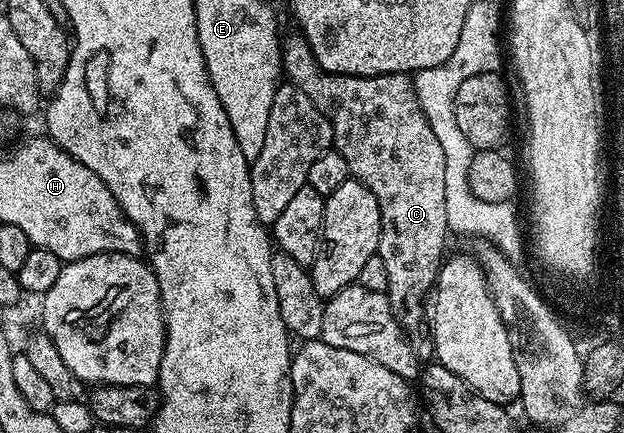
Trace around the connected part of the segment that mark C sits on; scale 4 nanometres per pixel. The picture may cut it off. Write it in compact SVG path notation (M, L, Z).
M298 33L286 36L282 44L282 70L286 78L301 89L321 109L335 133L334 150L340 151L349 165L351 175L365 184L377 197L381 209L381 237L378 255L385 261L389 285L385 292L399 326L411 342L420 361L435 359L435 337L429 322L429 296L436 290L439 268L445 262L443 246L449 228L445 213L445 149L437 141L433 129L415 92L410 74L406 75L330 75L313 57L307 40Z

